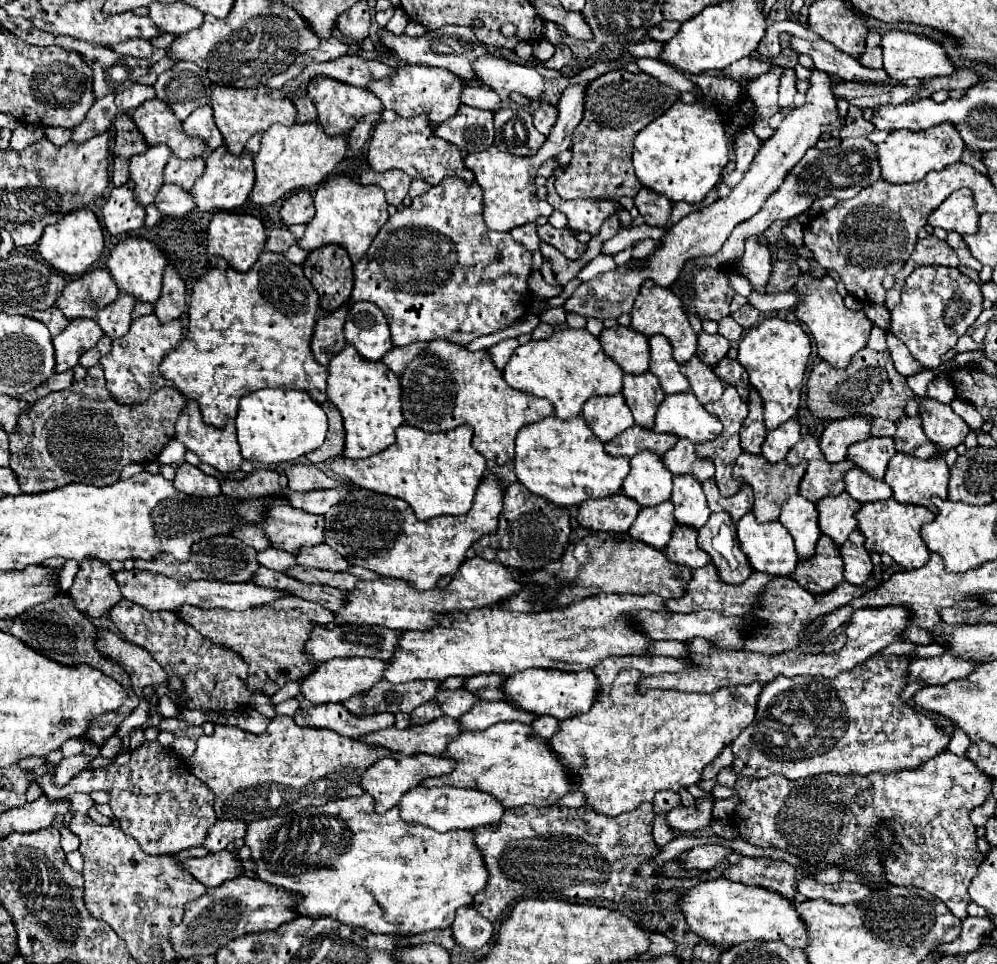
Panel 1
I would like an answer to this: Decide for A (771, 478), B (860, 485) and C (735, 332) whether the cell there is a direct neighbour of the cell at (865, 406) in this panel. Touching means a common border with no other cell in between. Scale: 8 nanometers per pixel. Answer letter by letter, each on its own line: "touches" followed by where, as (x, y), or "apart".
A: apart
B: apart
C: apart

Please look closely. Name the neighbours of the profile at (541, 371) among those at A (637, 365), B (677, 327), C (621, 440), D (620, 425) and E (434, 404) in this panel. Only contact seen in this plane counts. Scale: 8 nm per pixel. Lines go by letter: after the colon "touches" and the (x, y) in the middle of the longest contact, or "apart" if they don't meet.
A: touches (609, 356)
B: apart
C: apart
D: touches (595, 396)
E: touches (527, 392)

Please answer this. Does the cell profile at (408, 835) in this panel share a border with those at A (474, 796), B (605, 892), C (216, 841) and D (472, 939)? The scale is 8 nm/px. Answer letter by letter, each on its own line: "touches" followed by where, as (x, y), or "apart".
A: touches (428, 826)
B: touches (484, 865)
C: touches (245, 832)
D: touches (456, 911)

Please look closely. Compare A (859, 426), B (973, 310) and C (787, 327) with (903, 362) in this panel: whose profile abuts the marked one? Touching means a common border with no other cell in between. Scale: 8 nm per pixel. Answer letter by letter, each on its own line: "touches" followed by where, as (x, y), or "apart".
A: apart
B: touches (909, 350)
C: apart

